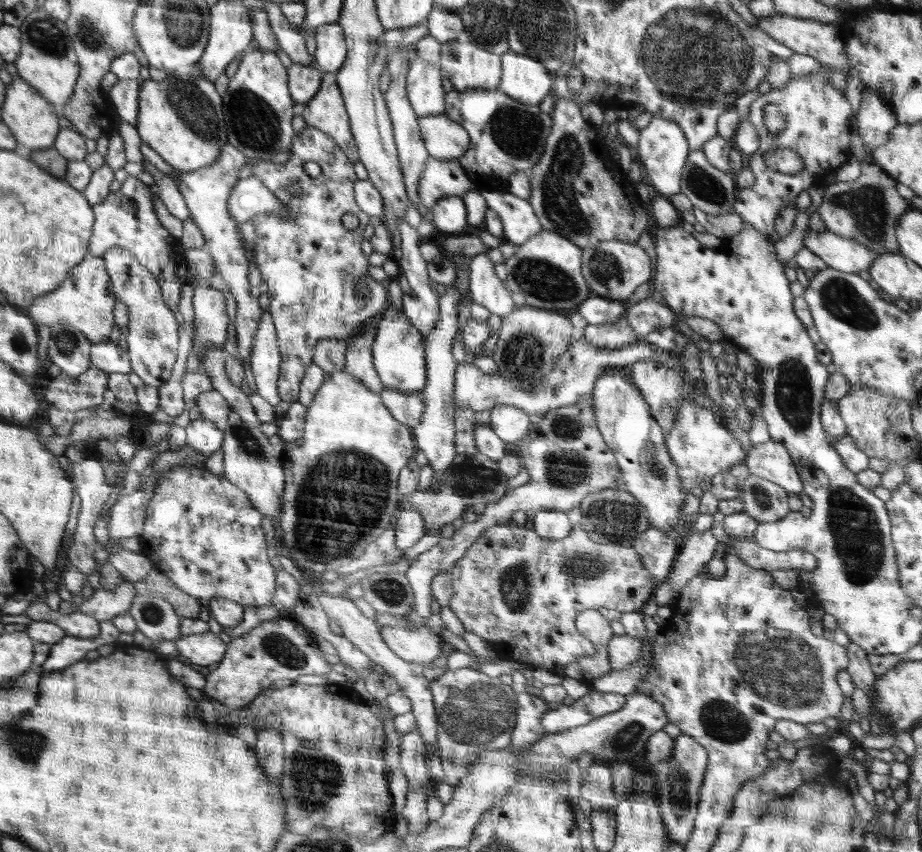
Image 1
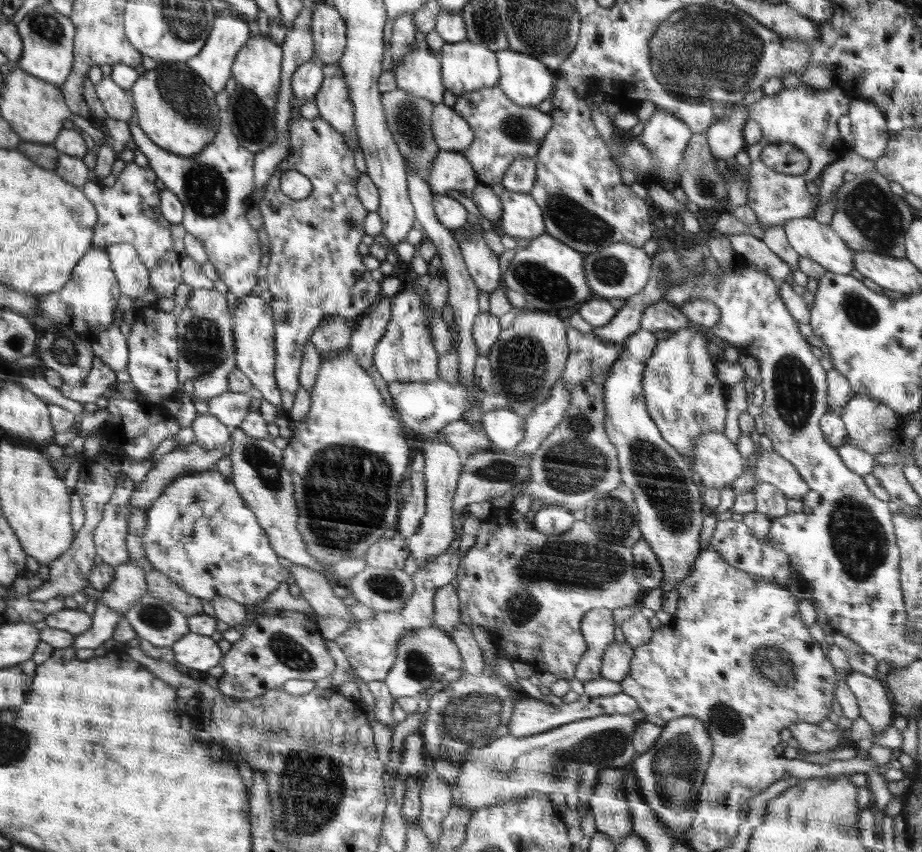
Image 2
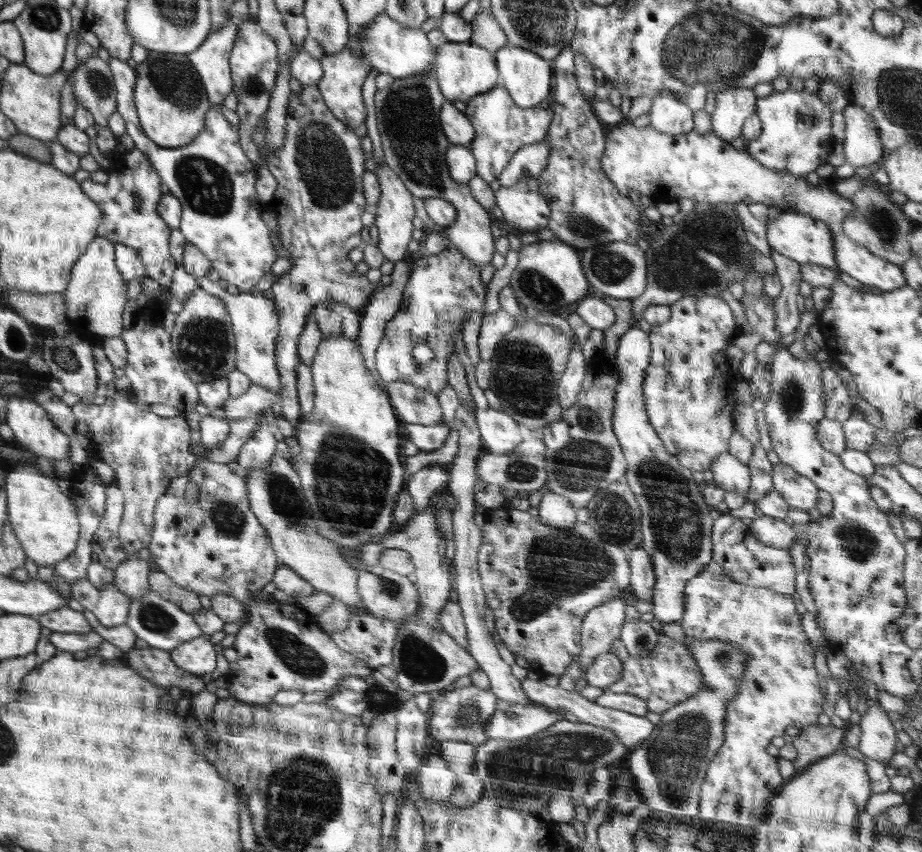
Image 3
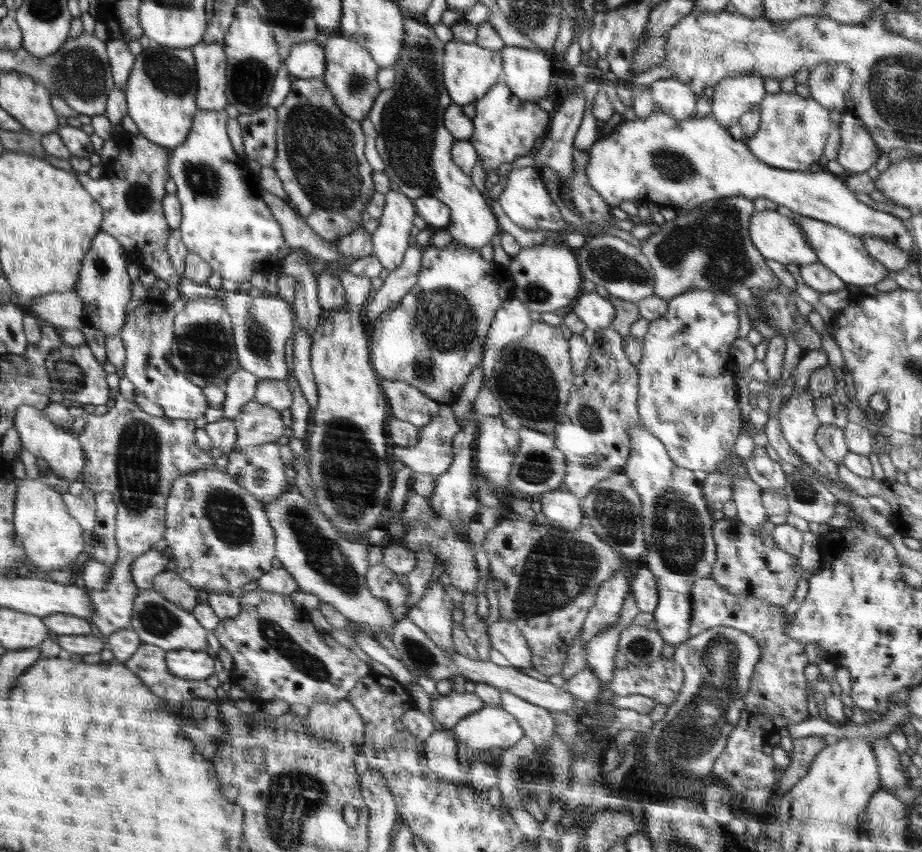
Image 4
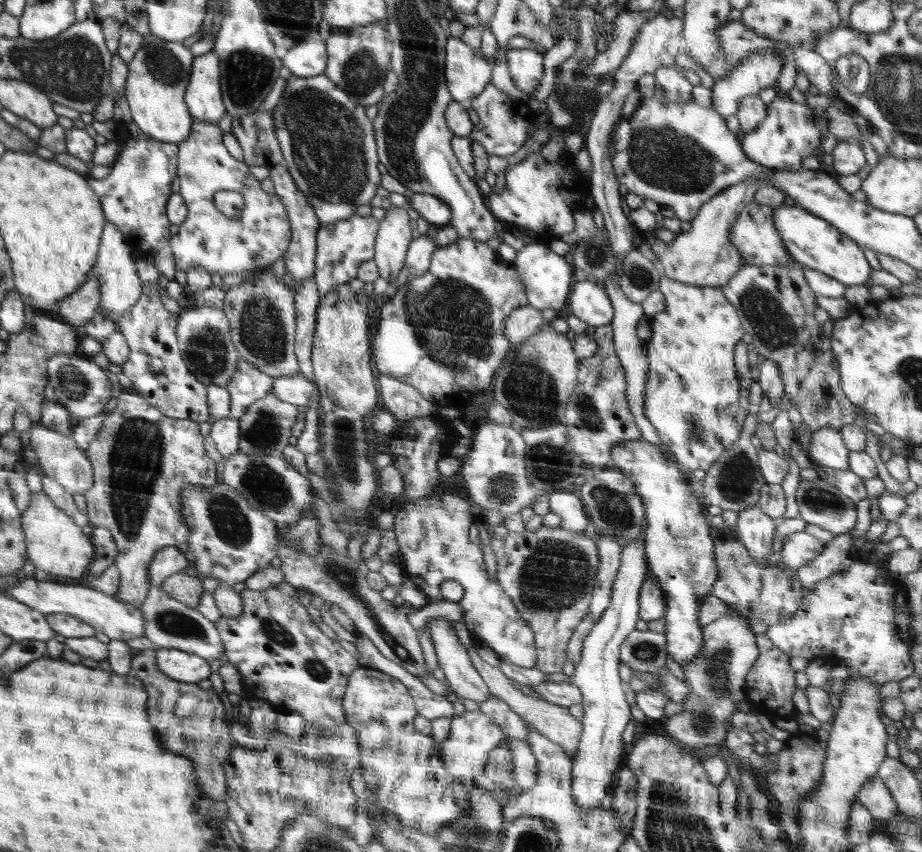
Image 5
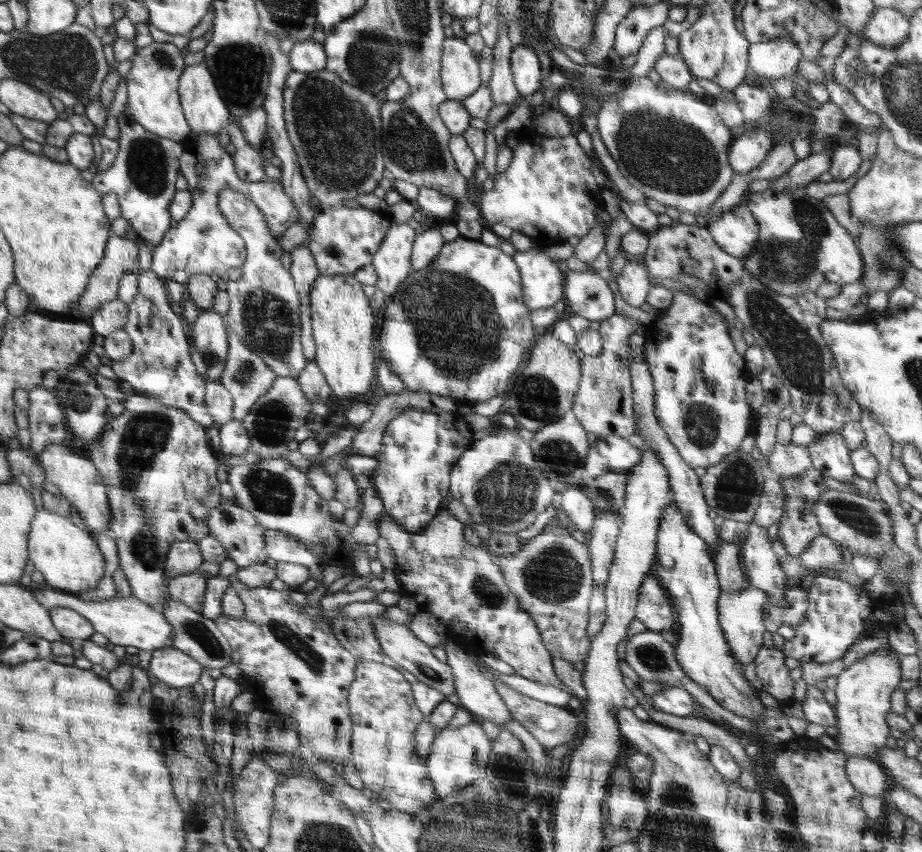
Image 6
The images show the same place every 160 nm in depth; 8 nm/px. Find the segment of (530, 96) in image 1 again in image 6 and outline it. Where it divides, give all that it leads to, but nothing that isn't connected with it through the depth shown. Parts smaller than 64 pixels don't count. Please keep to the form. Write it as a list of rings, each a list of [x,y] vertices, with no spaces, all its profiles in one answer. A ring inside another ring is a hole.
[[[515,46],[512,49],[511,69],[513,81],[522,97],[531,96],[541,86],[540,60],[529,47]]]

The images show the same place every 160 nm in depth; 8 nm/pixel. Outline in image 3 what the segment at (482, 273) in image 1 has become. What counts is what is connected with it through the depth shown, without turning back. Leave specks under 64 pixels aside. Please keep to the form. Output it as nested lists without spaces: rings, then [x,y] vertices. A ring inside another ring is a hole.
[[[435,71],[418,78],[395,79],[387,89],[375,92],[376,124],[385,164],[400,177],[413,197],[438,197],[456,207],[455,221],[444,228],[445,236],[450,245],[482,269],[491,262],[495,251],[495,239],[490,230],[493,217],[490,211],[478,204],[469,186],[457,183],[449,173],[445,155],[450,145],[439,118],[439,112],[445,102]]]

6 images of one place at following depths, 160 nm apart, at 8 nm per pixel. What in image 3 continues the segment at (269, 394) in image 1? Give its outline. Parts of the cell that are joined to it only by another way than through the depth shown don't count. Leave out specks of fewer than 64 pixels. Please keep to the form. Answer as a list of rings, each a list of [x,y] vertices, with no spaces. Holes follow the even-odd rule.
[[[204,276],[197,278],[197,281],[200,289],[216,295],[227,306],[235,336],[235,370],[246,373],[257,386],[280,394],[281,383],[275,358],[276,337],[279,333],[279,316],[272,299],[266,298],[258,290],[256,292],[241,291],[237,295],[233,295],[221,287],[218,281],[211,281]]]

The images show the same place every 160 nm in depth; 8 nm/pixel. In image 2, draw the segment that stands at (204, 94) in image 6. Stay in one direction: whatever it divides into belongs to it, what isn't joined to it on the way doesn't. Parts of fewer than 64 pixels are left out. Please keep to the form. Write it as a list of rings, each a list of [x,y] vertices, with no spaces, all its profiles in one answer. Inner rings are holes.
[[[223,10],[216,12],[215,27],[212,28],[210,38],[208,38],[203,50],[195,56],[194,59],[187,60],[187,64],[193,69],[206,83],[214,89],[216,93],[222,92],[228,78],[230,78],[230,66],[234,66],[238,52],[242,50],[248,39],[250,39],[250,30],[246,26],[246,22],[242,22],[238,18],[237,12],[234,10]]]

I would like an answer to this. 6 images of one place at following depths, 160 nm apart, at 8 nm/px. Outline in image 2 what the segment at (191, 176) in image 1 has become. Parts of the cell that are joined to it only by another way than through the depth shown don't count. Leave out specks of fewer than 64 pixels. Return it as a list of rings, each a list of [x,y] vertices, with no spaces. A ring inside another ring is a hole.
[[[136,116],[132,117],[127,125],[138,150],[149,160],[149,167],[156,172],[156,176],[159,176],[159,179],[165,184],[165,188],[171,190],[181,200],[183,204],[181,225],[188,234],[203,241],[209,261],[216,267],[219,279],[226,284],[228,290],[235,294],[238,300],[250,295],[252,288],[256,286],[256,272],[260,268],[260,258],[262,258],[258,234],[250,228],[250,224],[246,220],[246,210],[250,208],[248,198],[250,198],[250,194],[253,194],[255,187],[255,154],[238,144],[239,139],[232,132],[231,124],[224,119],[221,120],[219,132],[213,142],[204,151],[191,157],[168,152],[153,144],[139,127]]]

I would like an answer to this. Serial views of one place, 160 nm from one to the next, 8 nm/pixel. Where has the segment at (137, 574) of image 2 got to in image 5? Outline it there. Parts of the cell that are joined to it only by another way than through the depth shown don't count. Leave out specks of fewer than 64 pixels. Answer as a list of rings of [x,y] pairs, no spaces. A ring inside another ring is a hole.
[[[177,545],[164,547],[155,554],[150,564],[151,586],[161,584],[174,573],[182,573],[192,564],[191,559],[180,551]]]

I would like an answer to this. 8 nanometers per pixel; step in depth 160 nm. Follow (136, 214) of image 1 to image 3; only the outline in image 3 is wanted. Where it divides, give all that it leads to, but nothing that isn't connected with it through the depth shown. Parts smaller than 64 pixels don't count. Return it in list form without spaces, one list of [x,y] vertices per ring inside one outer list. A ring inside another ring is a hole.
[[[132,148],[127,150],[126,154],[123,154],[124,168],[123,172],[118,174],[109,174],[109,178],[105,184],[100,184],[92,181],[90,178],[85,179],[82,182],[83,191],[87,193],[91,199],[102,210],[102,224],[98,226],[98,237],[107,238],[114,244],[122,243],[134,250],[138,251],[140,260],[143,262],[145,268],[145,276],[156,280],[162,288],[170,288],[172,282],[174,282],[174,274],[178,270],[178,264],[176,260],[170,256],[168,240],[170,240],[170,227],[159,215],[159,203],[162,202],[162,188],[160,188],[160,175],[155,171],[154,165],[148,160],[148,157],[144,155],[140,150]]]

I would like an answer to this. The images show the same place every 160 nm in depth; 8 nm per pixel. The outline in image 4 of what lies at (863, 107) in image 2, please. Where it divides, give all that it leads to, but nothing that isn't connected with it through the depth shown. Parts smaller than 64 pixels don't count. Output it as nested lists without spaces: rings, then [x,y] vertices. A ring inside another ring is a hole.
[[[845,112],[839,129],[841,139],[836,160],[848,175],[866,173],[871,166],[875,166],[881,153],[867,127],[856,115]]]

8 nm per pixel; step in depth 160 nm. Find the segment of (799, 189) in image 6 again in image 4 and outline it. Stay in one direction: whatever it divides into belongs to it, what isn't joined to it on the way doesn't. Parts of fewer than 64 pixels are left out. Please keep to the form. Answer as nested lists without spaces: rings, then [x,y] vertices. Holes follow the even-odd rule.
[[[800,217],[798,224],[800,224],[808,244],[811,244],[815,249],[817,261],[837,274],[845,284],[853,284],[863,288],[891,278],[892,272],[866,250],[862,238],[852,236],[842,228],[821,220]]]

